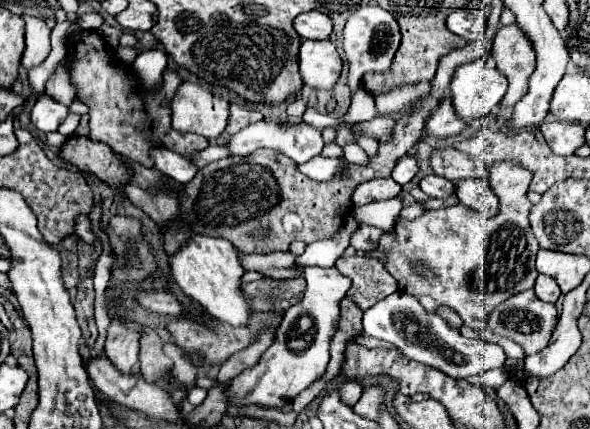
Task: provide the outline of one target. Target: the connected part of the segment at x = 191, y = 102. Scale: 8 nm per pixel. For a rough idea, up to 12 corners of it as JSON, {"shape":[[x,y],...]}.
{"shape":[[185,81],[171,101],[173,129],[217,139],[229,101]]}

